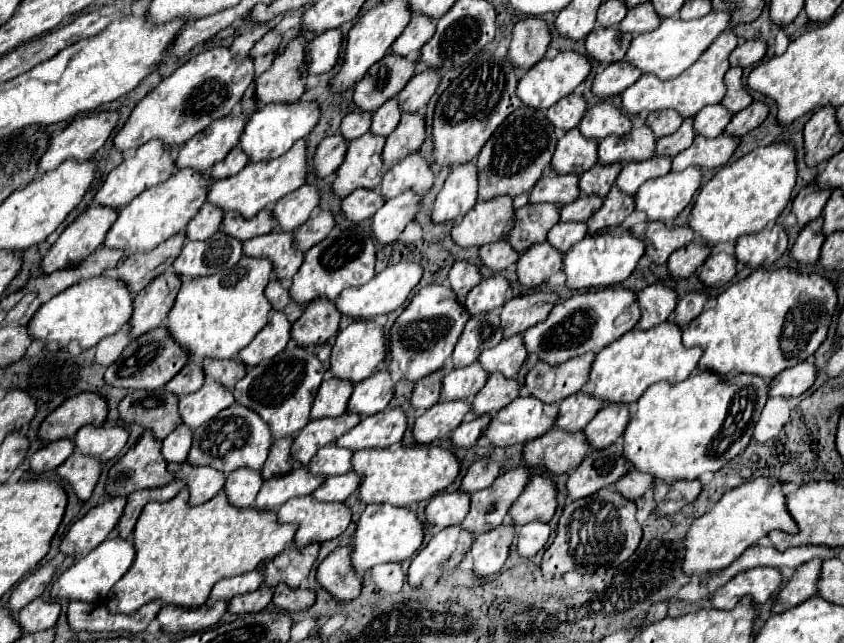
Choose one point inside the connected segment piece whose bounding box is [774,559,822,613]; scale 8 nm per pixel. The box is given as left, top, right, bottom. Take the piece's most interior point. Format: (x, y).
(803, 585)

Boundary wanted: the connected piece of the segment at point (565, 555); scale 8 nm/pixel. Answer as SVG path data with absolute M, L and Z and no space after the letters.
M600 489L590 497L566 505L556 527L556 539L542 557L540 569L544 579L550 581L568 571L588 573L598 567L622 565L638 549L642 537L642 529L636 523L634 513L636 503L610 489Z

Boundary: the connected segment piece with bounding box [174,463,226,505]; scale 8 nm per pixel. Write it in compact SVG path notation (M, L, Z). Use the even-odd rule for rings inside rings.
M186 463L180 465L180 469L174 473L174 479L186 483L186 489L190 493L190 505L202 505L210 501L226 481L226 477L222 477L222 473L214 473L214 469L192 469Z

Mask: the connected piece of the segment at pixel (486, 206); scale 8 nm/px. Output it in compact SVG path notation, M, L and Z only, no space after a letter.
M510 197L494 201L478 201L460 223L452 227L452 239L460 247L482 247L504 239L514 225L514 209Z

